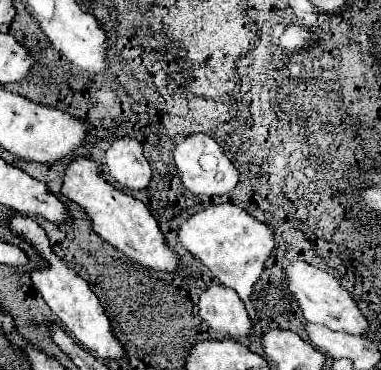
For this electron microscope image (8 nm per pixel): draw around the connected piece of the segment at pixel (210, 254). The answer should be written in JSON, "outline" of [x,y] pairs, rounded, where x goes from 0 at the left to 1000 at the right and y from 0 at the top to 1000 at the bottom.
{"outline":[[[604,549],[551,554],[546,565],[488,592],[467,619],[472,662],[483,662],[483,673],[509,700],[520,700],[535,722],[546,722],[588,776],[604,776],[630,797],[661,873],[672,873],[672,841],[656,830],[656,792],[661,770],[677,759],[693,727],[698,700],[714,684],[724,684],[724,657],[714,641],[719,641],[714,619],[698,603],[672,597],[640,565]]]}

